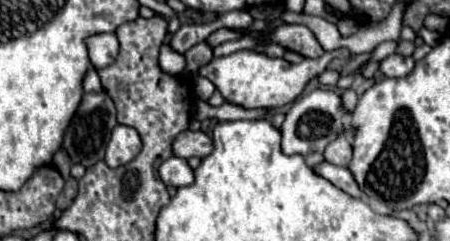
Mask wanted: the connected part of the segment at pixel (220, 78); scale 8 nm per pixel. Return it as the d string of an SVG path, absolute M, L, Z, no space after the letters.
M238 50L228 56L214 58L210 64L202 66L200 76L208 78L222 92L224 100L230 100L244 108L280 108L280 106L296 100L302 94L304 86L326 70L330 60L332 60L332 56L330 56L330 52L326 52L324 56L320 56L316 60L304 58L304 62L300 62L300 64L290 64L284 58L272 58L262 52Z

